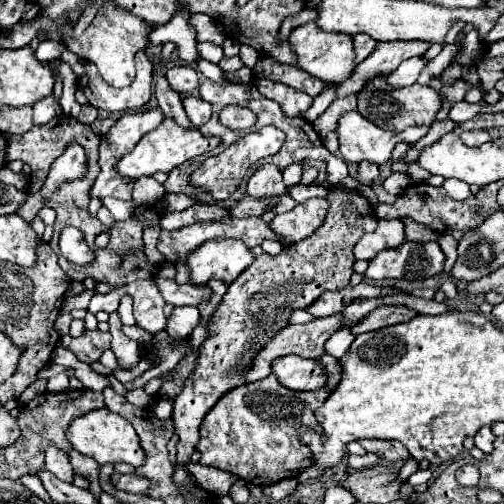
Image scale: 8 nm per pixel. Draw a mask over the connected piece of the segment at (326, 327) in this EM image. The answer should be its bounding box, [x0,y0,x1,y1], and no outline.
[245,313,345,381]

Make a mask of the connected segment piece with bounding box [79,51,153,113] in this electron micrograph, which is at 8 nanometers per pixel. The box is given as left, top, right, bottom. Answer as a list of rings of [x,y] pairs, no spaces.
[[[145,51],[137,53],[135,63],[137,63],[137,77],[125,89],[115,89],[115,87],[107,85],[99,77],[97,67],[93,63],[85,63],[85,77],[87,79],[85,79],[85,85],[83,85],[83,79],[79,79],[79,85],[81,85],[81,91],[87,95],[89,105],[99,107],[109,113],[123,113],[127,109],[141,109],[143,105],[147,105],[151,99],[153,65],[147,59]]]

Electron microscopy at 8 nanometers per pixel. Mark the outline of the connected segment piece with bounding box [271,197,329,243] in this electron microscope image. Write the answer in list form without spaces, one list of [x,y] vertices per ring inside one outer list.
[[[315,197],[305,203],[299,203],[295,209],[291,209],[285,215],[277,215],[271,221],[271,227],[277,235],[285,237],[287,243],[289,241],[297,243],[297,241],[309,237],[325,221],[327,209],[329,209],[327,199]]]

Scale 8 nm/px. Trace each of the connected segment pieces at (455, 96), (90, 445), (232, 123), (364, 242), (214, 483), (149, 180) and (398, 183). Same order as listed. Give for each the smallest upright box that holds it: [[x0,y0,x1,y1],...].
[[429,77,471,103],[67,407,145,467],[219,105,257,129],[355,219,405,259],[185,461,239,495],[133,177,165,207],[382,173,412,196]]

